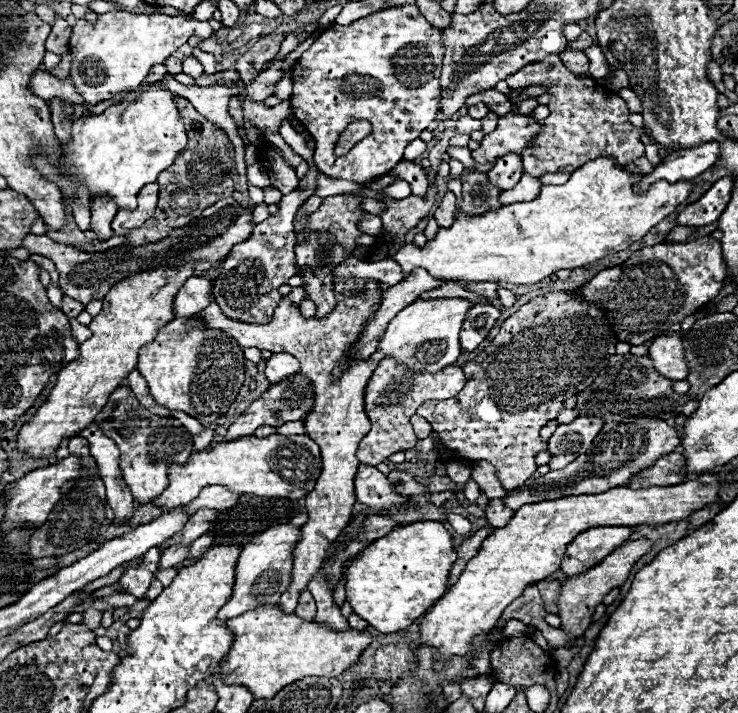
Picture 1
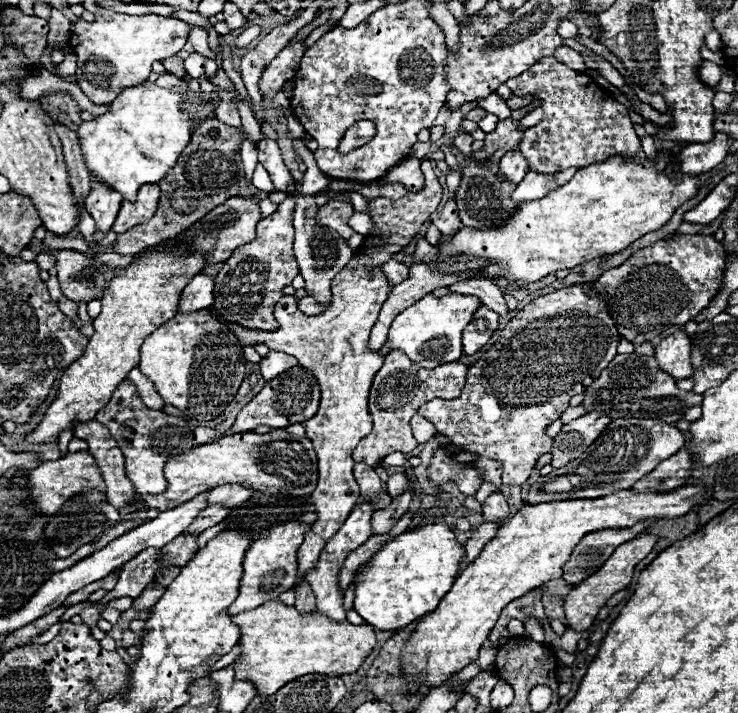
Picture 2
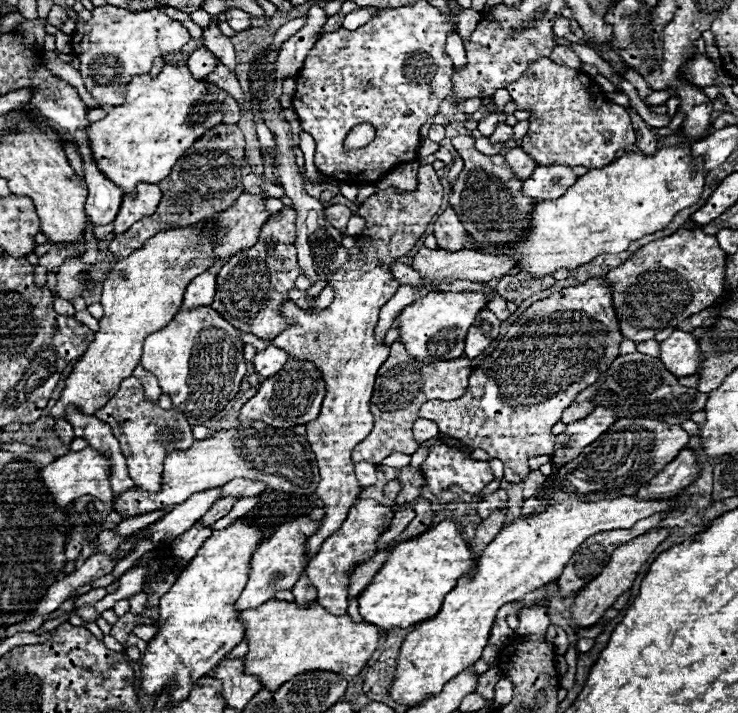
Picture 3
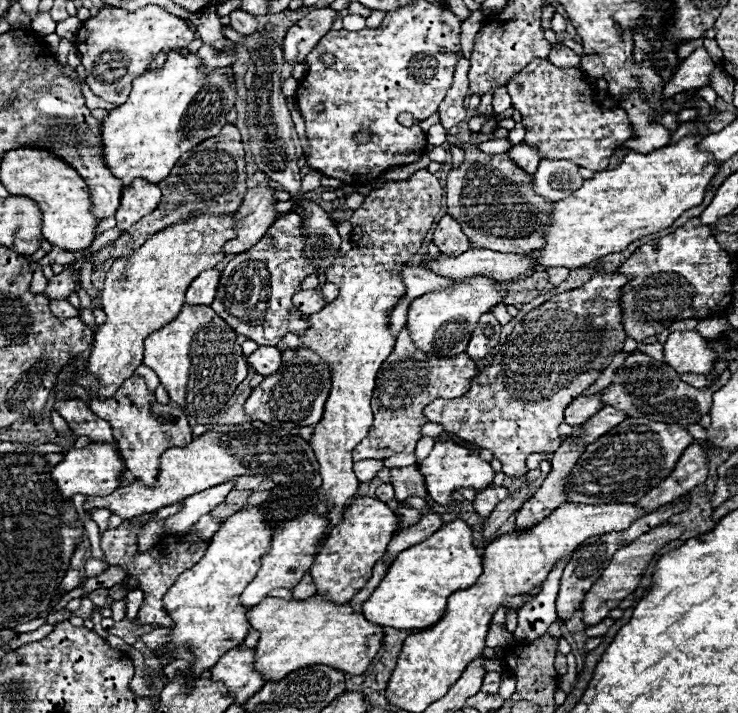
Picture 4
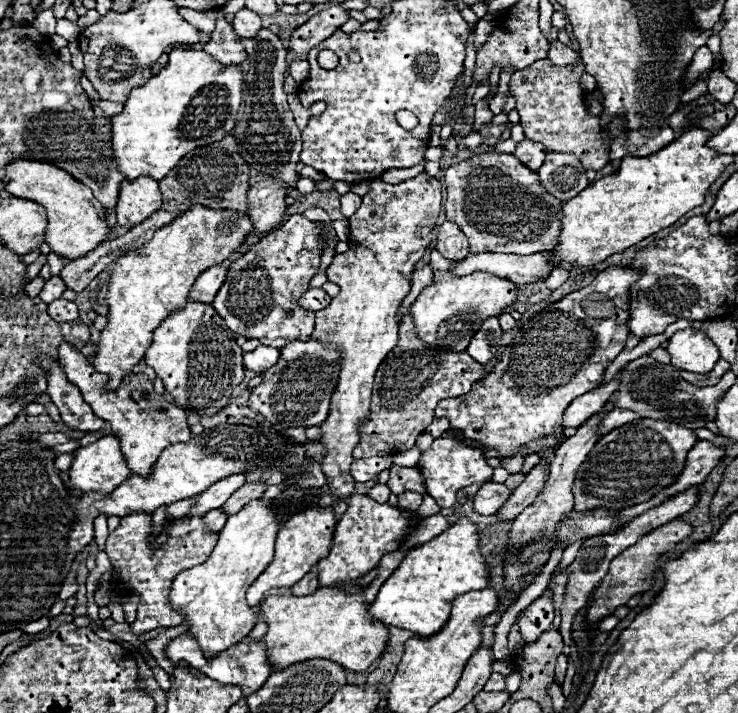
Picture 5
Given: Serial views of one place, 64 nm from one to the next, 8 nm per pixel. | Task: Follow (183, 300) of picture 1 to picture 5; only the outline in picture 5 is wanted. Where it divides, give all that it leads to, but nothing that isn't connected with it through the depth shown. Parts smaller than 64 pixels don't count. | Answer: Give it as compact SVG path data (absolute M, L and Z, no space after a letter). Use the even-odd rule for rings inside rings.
M224 264L212 266L206 272L202 272L190 290L190 298L196 302L210 304L214 300L214 296L218 294L218 288L224 284L226 272L228 272L228 268Z

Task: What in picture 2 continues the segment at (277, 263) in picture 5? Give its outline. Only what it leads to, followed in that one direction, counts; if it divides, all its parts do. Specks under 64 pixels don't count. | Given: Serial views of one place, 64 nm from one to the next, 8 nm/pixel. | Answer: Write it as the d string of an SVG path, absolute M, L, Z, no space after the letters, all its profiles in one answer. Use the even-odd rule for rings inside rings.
M288 196L274 214L260 220L256 228L256 240L244 244L234 250L234 254L224 262L218 272L214 286L214 304L212 308L228 322L242 324L244 328L260 328L274 330L278 322L274 318L274 306L284 296L284 288L292 284L294 276L298 276L298 264L292 252L294 228L294 198Z

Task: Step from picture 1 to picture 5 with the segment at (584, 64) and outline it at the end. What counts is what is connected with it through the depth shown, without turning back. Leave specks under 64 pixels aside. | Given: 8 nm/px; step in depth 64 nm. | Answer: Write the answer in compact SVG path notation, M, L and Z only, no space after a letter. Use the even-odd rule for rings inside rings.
M552 40L550 42L550 52L548 52L548 58L554 62L554 64L574 64L578 60L578 54L568 48L566 44L558 42L558 40Z

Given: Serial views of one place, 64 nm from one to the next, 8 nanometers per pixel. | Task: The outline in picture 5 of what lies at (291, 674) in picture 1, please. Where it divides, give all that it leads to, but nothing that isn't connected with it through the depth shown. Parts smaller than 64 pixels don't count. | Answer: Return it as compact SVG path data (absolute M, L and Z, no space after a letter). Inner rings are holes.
M378 568L370 570L366 576L354 580L360 584L356 594L346 594L342 584L334 588L318 588L310 596L270 596L262 604L262 618L268 622L266 652L268 660L276 670L288 668L296 662L308 658L328 658L346 670L364 672L382 652L386 650L386 640L390 632L380 620L368 614L368 602L364 600L364 590L378 576Z

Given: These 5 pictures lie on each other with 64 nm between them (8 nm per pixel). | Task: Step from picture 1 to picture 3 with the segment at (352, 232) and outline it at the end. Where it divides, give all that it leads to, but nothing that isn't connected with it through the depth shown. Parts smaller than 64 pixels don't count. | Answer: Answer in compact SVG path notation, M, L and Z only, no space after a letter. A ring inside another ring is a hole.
M328 206L326 210L324 210L324 216L326 216L326 220L334 226L334 228L338 228L340 232L344 232L344 228L346 228L346 222L348 222L348 218L352 216L352 208L348 208L348 206Z

